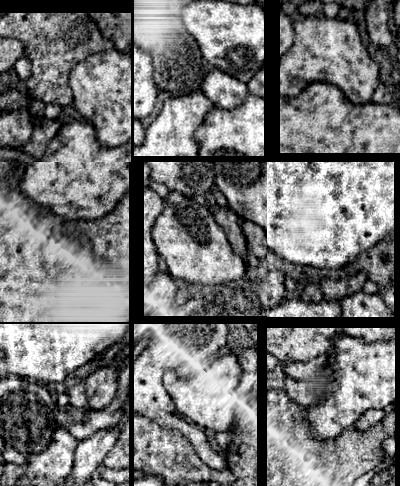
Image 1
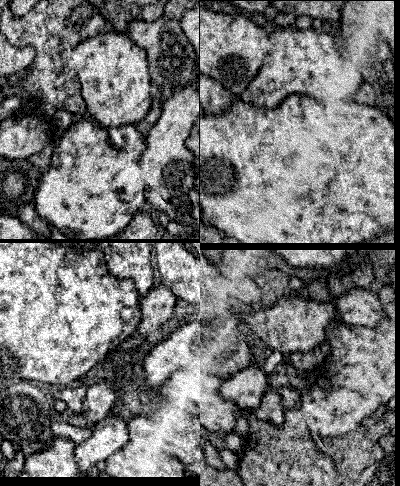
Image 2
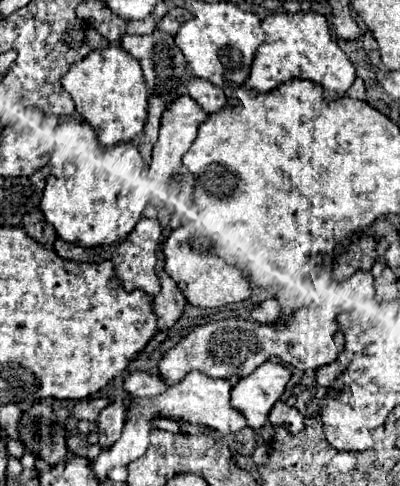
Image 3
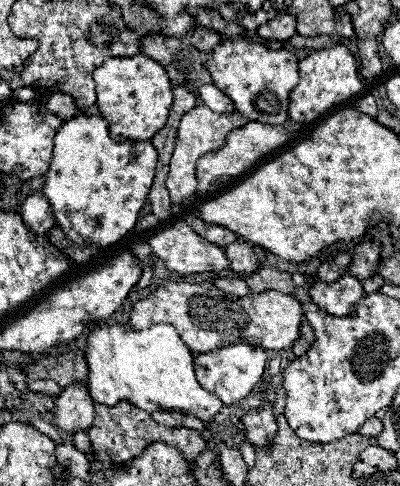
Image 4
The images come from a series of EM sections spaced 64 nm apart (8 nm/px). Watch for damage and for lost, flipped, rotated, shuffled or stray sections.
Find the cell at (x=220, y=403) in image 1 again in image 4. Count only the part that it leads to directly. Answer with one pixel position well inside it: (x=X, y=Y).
(x=156, y=370)

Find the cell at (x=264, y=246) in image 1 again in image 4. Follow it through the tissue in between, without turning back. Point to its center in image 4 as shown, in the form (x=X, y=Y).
(x=244, y=261)

